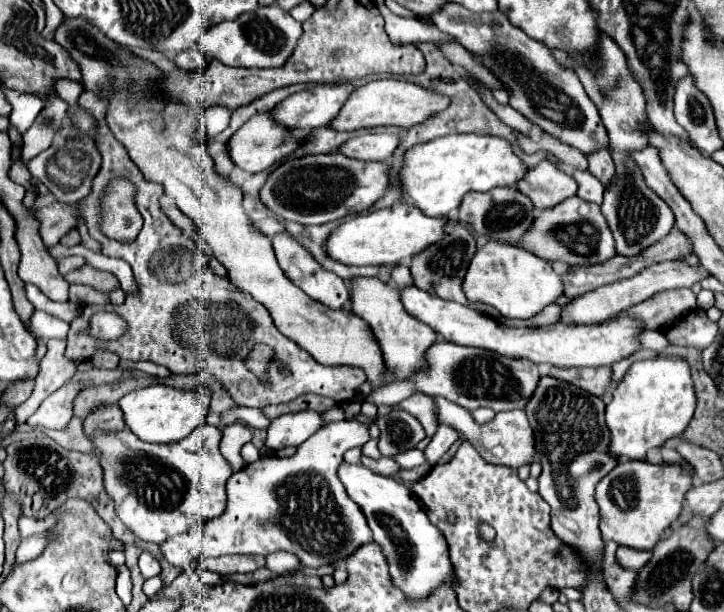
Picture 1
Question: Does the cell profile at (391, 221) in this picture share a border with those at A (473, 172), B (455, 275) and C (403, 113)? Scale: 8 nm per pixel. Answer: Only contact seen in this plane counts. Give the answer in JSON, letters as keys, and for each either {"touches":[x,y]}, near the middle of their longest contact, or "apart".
{"A":{"touches":[424,213]},"B":{"touches":[430,243]},"C":"apart"}

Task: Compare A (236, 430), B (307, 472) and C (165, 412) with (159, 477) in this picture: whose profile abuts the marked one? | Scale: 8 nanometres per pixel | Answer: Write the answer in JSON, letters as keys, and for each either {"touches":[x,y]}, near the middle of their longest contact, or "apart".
{"A":{"touches":[221,452]},"B":{"touches":[208,519]},"C":{"touches":[161,442]}}

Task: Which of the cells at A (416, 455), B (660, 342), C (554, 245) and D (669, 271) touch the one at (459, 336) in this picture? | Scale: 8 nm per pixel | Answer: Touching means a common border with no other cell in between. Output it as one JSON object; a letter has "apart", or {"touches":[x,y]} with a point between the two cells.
{"A":"apart","B":{"touches":[638,340]},"C":"apart","D":{"touches":[587,324]}}

